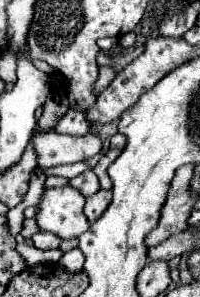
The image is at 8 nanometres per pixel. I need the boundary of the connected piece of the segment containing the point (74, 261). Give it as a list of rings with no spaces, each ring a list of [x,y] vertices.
[[[73,249],[73,251],[65,253],[65,265],[63,267],[71,273],[77,273],[83,267],[83,253],[79,249]]]

